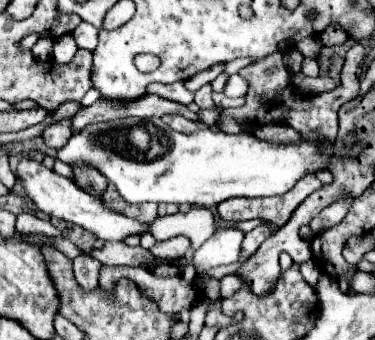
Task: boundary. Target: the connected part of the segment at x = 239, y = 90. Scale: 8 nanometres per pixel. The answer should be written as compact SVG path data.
M234 74L234 76L228 78L222 94L226 94L228 98L238 98L238 96L244 96L244 94L246 94L246 90L248 90L246 86L248 86L248 84L244 82L244 78L240 78L238 74Z

